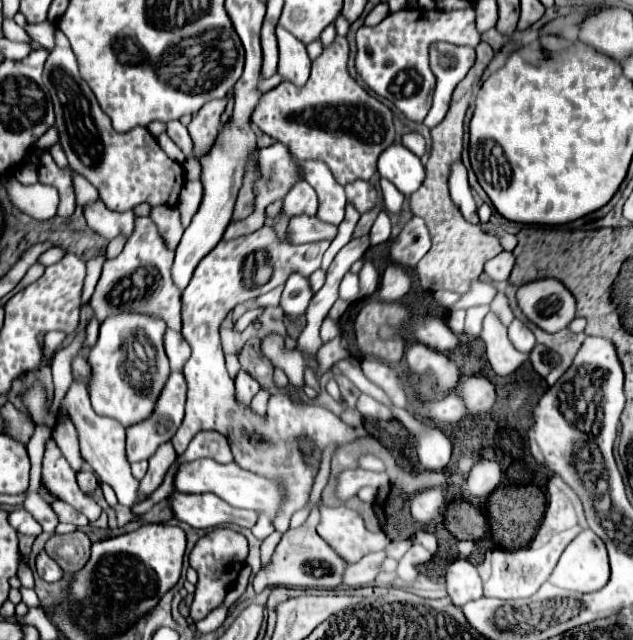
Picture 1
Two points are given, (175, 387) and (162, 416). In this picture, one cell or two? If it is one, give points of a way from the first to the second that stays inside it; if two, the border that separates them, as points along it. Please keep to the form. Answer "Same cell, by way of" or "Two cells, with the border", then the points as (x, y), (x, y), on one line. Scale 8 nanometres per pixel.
Same cell, by way of (168, 402)

